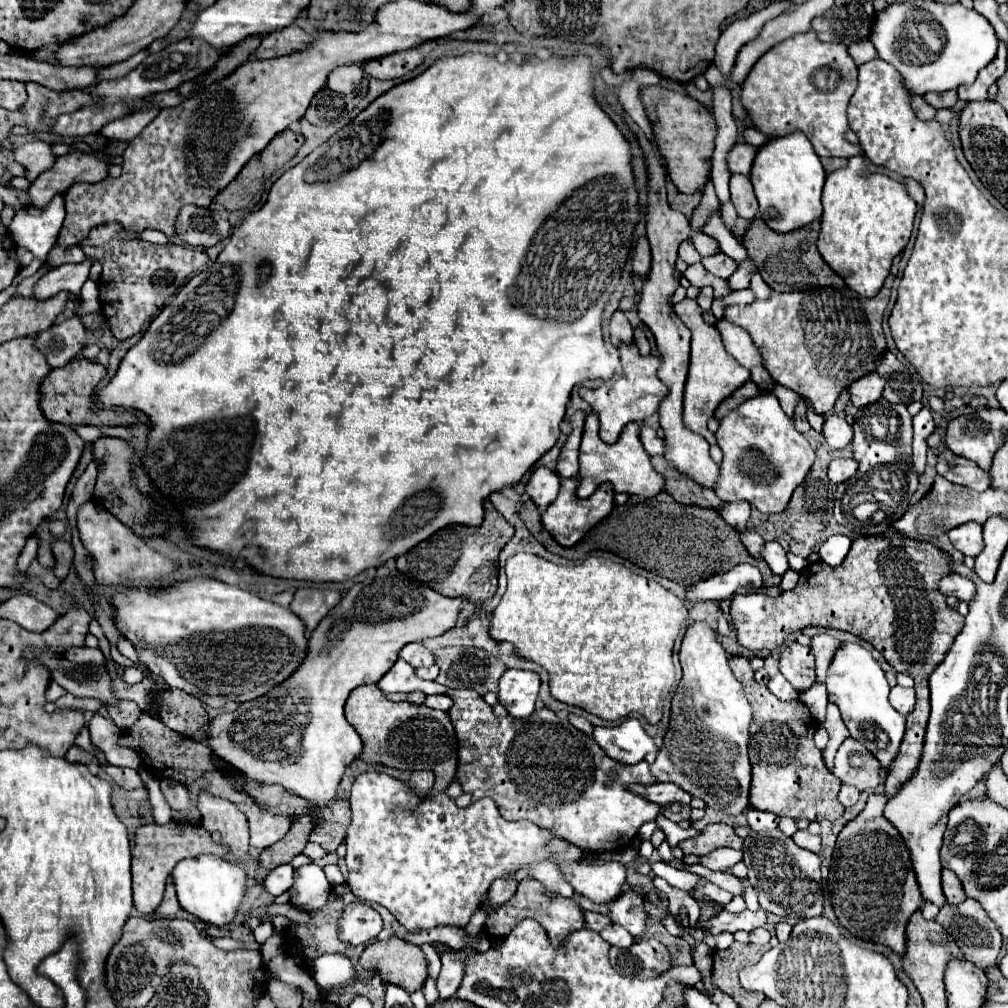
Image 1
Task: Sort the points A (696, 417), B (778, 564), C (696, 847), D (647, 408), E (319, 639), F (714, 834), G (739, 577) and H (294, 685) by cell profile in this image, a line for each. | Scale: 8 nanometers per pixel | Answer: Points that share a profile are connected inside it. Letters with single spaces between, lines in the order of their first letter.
A
B
C F
D
E H
G

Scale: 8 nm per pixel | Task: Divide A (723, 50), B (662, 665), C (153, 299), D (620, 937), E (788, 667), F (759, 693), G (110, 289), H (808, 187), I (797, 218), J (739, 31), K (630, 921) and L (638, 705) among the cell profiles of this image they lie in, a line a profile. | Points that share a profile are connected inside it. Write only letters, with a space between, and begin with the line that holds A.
A J
B L
C G
D
E
F
H I
K

